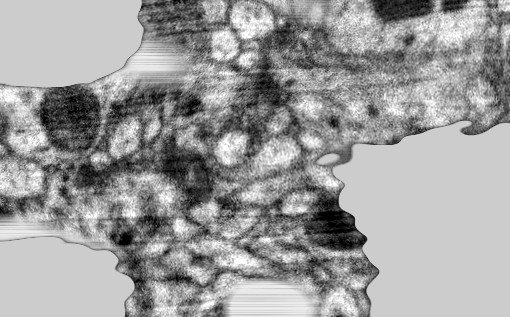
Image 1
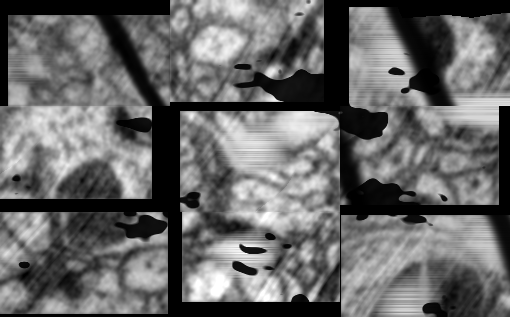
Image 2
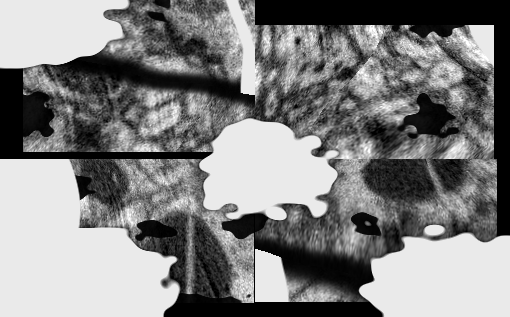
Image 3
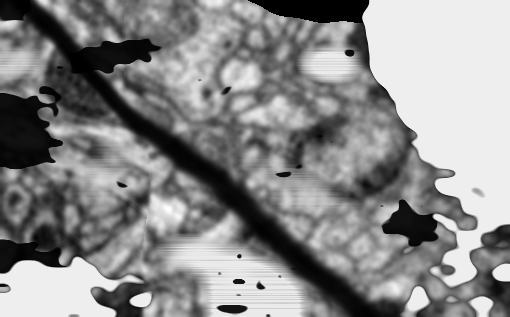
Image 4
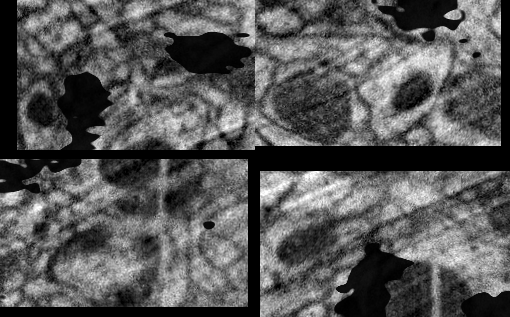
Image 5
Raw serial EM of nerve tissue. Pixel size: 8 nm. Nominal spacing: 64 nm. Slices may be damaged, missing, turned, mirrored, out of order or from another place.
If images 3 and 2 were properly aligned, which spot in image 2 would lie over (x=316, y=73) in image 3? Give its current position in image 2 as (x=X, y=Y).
(x=272, y=223)

